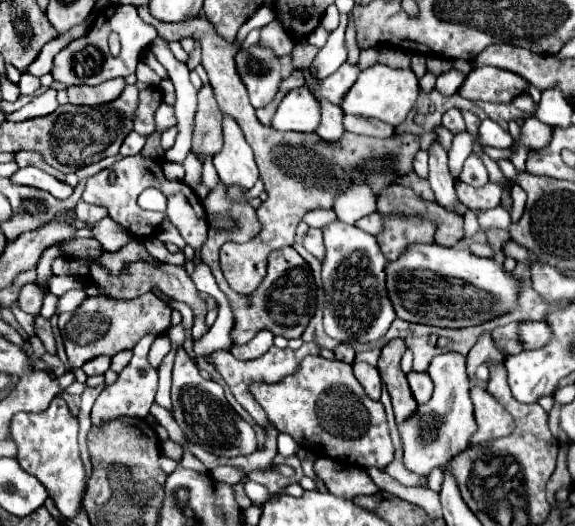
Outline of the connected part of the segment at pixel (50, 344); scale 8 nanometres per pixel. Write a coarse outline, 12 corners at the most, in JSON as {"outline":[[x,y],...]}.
{"outline":[[36,316],[36,334],[48,354],[56,354],[50,322]]}

